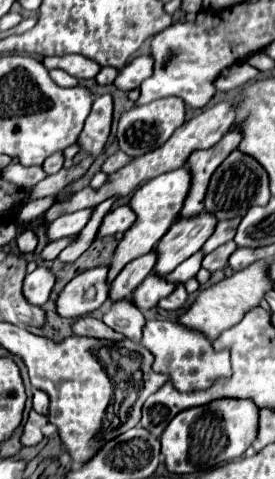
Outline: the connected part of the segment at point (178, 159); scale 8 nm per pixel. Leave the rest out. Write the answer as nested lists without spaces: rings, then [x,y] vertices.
[[[218,103],[214,105],[212,109],[206,109],[202,111],[200,115],[196,115],[194,119],[186,121],[184,125],[180,125],[180,129],[176,129],[176,133],[160,147],[156,149],[156,153],[146,153],[144,157],[138,157],[138,159],[132,159],[128,165],[124,165],[122,169],[118,169],[116,173],[110,173],[108,175],[108,181],[100,187],[100,189],[90,189],[90,187],[84,187],[82,191],[74,193],[72,197],[68,197],[66,201],[58,201],[54,203],[48,211],[46,211],[46,221],[54,221],[56,217],[64,215],[64,213],[74,213],[74,211],[80,211],[80,209],[92,209],[96,205],[100,205],[102,201],[114,197],[114,199],[122,199],[126,195],[132,195],[142,183],[150,181],[152,177],[156,175],[162,175],[166,171],[174,171],[174,169],[180,169],[186,165],[188,161],[188,155],[196,149],[210,149],[212,145],[216,145],[226,129],[230,129],[232,121],[234,121],[234,111],[232,111],[234,103]]]

